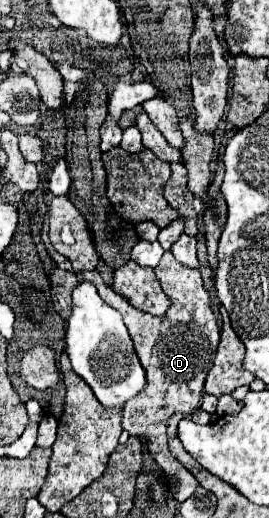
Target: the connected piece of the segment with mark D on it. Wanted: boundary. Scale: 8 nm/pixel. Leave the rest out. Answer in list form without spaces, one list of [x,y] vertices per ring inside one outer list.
[[[165,252],[159,266],[155,268],[155,274],[167,292],[167,296],[173,300],[171,310],[163,316],[151,316],[145,312],[135,310],[129,306],[127,300],[123,300],[119,294],[115,294],[101,278],[97,270],[81,272],[81,278],[87,282],[93,282],[97,286],[99,296],[113,308],[117,308],[125,320],[125,326],[133,338],[135,352],[141,360],[141,366],[147,372],[147,386],[143,394],[137,394],[123,406],[123,430],[127,430],[131,436],[147,436],[149,438],[149,450],[153,452],[155,462],[163,470],[165,478],[169,480],[173,496],[183,502],[195,494],[199,482],[187,470],[169,450],[169,436],[167,436],[167,422],[173,414],[191,416],[201,406],[203,398],[203,386],[205,378],[213,366],[213,356],[219,346],[219,326],[211,310],[209,292],[203,286],[201,272],[197,268],[187,268],[175,260],[171,252]]]

